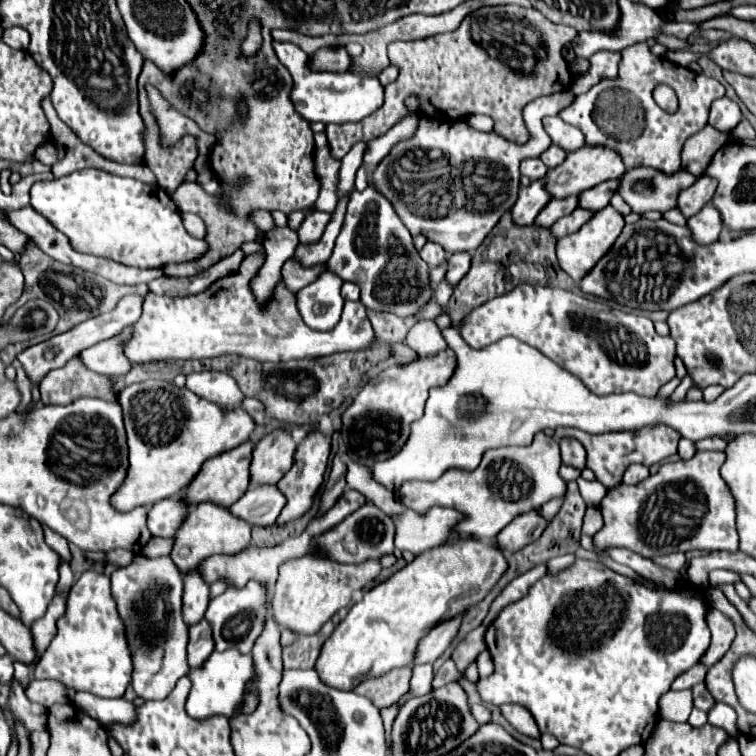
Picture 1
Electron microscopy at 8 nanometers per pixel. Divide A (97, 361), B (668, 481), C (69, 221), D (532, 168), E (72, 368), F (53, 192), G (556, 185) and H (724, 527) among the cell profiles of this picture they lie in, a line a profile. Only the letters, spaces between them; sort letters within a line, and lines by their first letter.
A
B H
C F
D
E
G

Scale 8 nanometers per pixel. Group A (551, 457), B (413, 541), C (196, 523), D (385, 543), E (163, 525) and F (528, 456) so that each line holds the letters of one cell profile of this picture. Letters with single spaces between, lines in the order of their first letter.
A F
B
C
D
E

